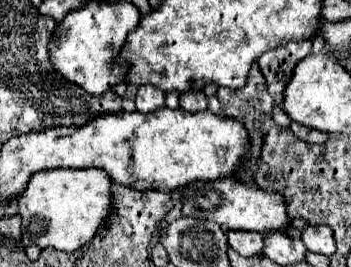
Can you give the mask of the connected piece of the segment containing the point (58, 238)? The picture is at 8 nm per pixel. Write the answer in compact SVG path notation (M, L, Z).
M89 167L89 169L53 169L53 171L39 171L29 181L25 193L17 199L21 219L23 219L23 237L21 243L27 247L31 243L39 245L41 249L53 247L59 251L77 251L85 243L93 241L101 227L107 225L107 213L113 207L113 179L103 173L103 169Z

